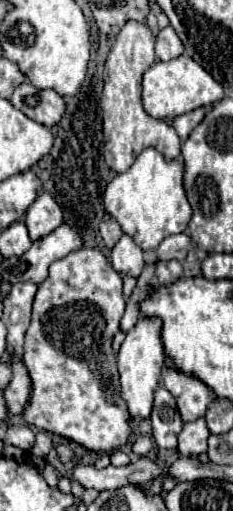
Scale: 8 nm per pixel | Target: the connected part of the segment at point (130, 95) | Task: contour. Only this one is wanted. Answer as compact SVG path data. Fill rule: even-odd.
M127 22L117 36L115 46L111 48L105 74L103 74L103 92L101 92L101 114L103 114L103 158L113 172L125 172L133 160L141 154L143 148L159 150L165 160L177 160L181 154L179 136L171 120L151 118L141 104L141 76L147 68L155 64L155 36L147 24Z

